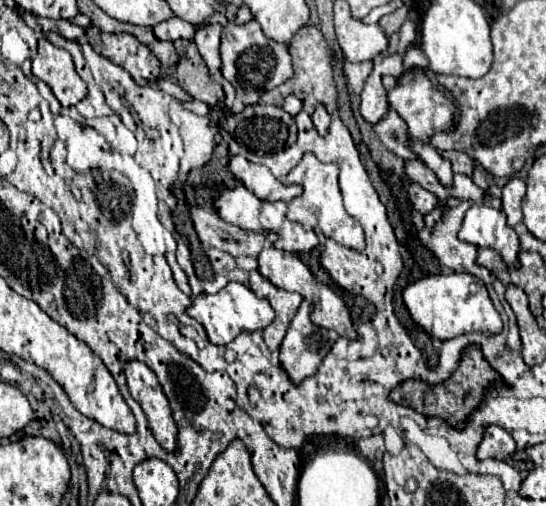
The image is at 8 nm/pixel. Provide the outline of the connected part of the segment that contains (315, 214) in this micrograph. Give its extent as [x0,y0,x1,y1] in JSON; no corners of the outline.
[285,153,365,251]

